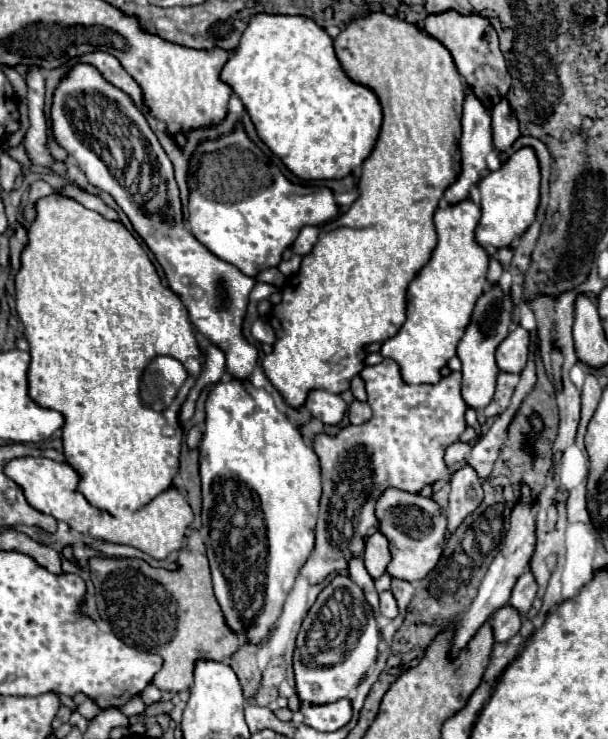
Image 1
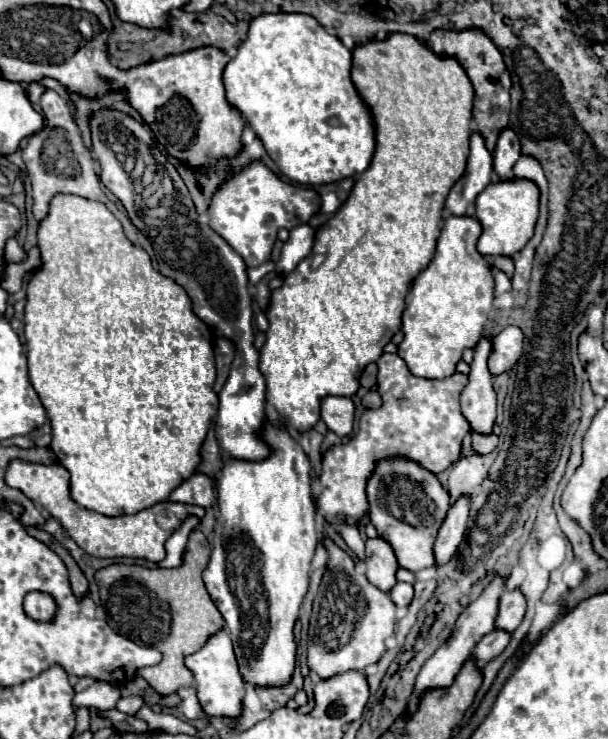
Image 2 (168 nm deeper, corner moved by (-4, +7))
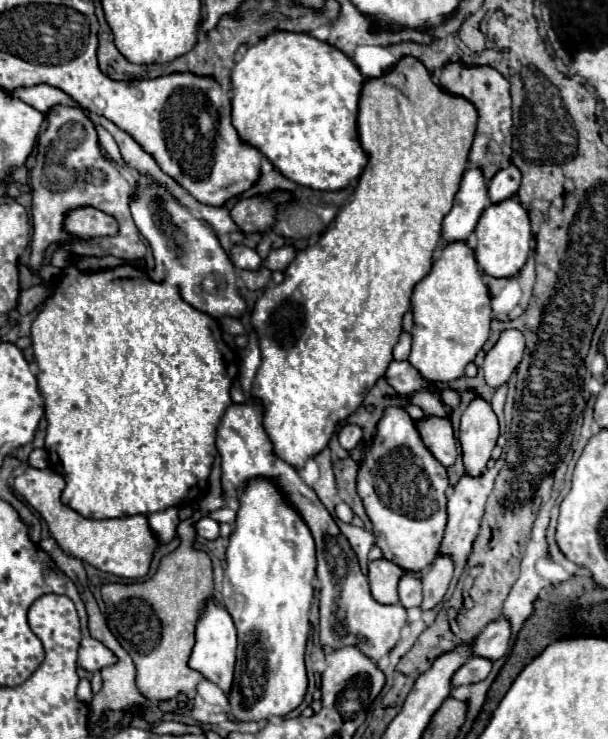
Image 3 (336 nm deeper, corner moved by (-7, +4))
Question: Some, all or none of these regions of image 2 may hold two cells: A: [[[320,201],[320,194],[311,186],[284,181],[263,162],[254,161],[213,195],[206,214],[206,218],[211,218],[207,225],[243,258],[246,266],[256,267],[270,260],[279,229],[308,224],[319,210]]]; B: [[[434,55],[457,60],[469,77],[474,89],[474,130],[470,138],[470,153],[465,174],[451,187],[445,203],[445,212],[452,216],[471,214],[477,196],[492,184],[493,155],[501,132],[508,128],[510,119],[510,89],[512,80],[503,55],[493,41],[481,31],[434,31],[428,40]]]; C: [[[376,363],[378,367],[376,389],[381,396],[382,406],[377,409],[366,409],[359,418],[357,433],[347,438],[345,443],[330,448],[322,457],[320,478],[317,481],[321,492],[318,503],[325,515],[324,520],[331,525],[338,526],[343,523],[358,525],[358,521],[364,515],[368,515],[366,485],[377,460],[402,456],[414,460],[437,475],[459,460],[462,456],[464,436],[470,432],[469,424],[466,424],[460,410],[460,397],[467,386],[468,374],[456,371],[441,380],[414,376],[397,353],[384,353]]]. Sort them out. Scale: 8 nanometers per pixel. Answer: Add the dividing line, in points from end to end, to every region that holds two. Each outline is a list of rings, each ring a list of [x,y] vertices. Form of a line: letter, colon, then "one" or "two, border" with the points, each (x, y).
A: one
B: two, border (474, 128), (482, 138), (484, 146), (491, 153)
C: one

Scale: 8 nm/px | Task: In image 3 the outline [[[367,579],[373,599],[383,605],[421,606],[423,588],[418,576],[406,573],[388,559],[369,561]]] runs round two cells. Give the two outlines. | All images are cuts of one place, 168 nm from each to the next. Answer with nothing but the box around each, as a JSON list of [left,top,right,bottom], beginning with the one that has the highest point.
[[367,559,405,605],[398,573,423,607]]

